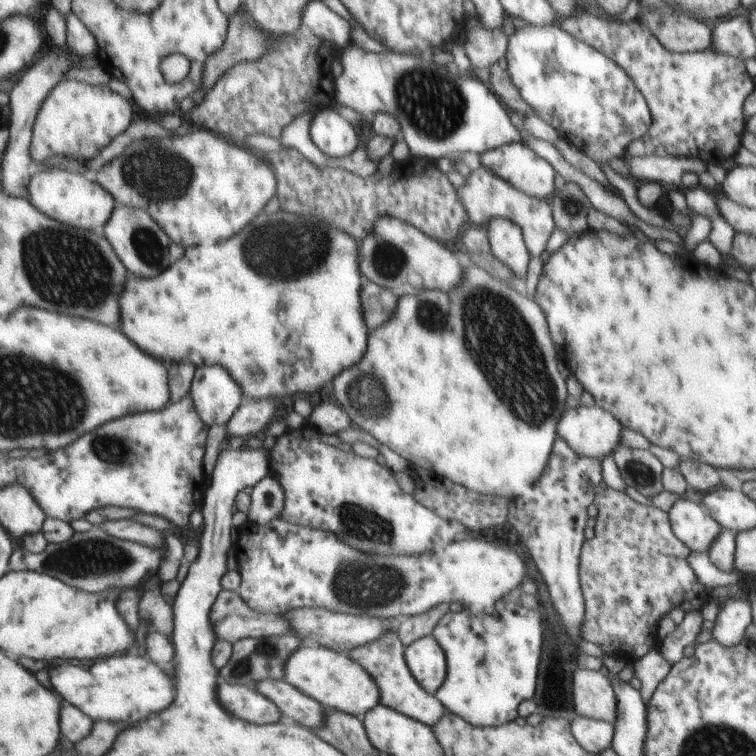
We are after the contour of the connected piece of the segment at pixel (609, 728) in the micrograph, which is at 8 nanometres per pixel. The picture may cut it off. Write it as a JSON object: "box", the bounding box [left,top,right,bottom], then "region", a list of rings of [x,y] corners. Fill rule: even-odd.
{"box":[571,716,615,755],"region":[[[577,716],[571,723],[572,735],[576,738],[576,742],[588,753],[600,755],[607,748],[612,748],[612,740],[614,740],[615,725],[607,721],[586,718],[586,716]]]}

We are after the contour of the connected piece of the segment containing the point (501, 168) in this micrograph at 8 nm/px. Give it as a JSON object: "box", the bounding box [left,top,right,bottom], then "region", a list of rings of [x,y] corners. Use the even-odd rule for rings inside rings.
{"box":[480,142,556,199],"region":[[[512,142],[488,150],[480,156],[480,164],[484,164],[486,170],[494,172],[494,174],[500,176],[504,182],[508,182],[508,184],[514,186],[516,190],[524,192],[526,196],[551,199],[556,194],[554,184],[556,170],[554,170],[544,158],[540,158],[534,150],[527,148],[522,143]]]}

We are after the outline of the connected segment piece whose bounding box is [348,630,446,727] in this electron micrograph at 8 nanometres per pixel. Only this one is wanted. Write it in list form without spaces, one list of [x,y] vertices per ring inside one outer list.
[[[390,630],[384,636],[368,642],[360,648],[352,648],[352,652],[348,656],[352,660],[356,660],[376,682],[376,686],[380,690],[380,705],[388,706],[400,714],[406,714],[406,716],[432,727],[446,714],[446,708],[436,696],[428,693],[416,682],[416,678],[412,676],[408,664],[404,660],[404,650],[405,647],[396,630]]]

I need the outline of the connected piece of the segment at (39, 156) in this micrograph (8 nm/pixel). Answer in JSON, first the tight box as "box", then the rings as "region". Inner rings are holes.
{"box":[29,79,136,163],"region":[[[63,79],[46,96],[32,128],[29,153],[32,163],[48,158],[70,156],[76,160],[94,159],[112,140],[132,124],[136,110],[131,101],[112,92],[109,86]]]}

